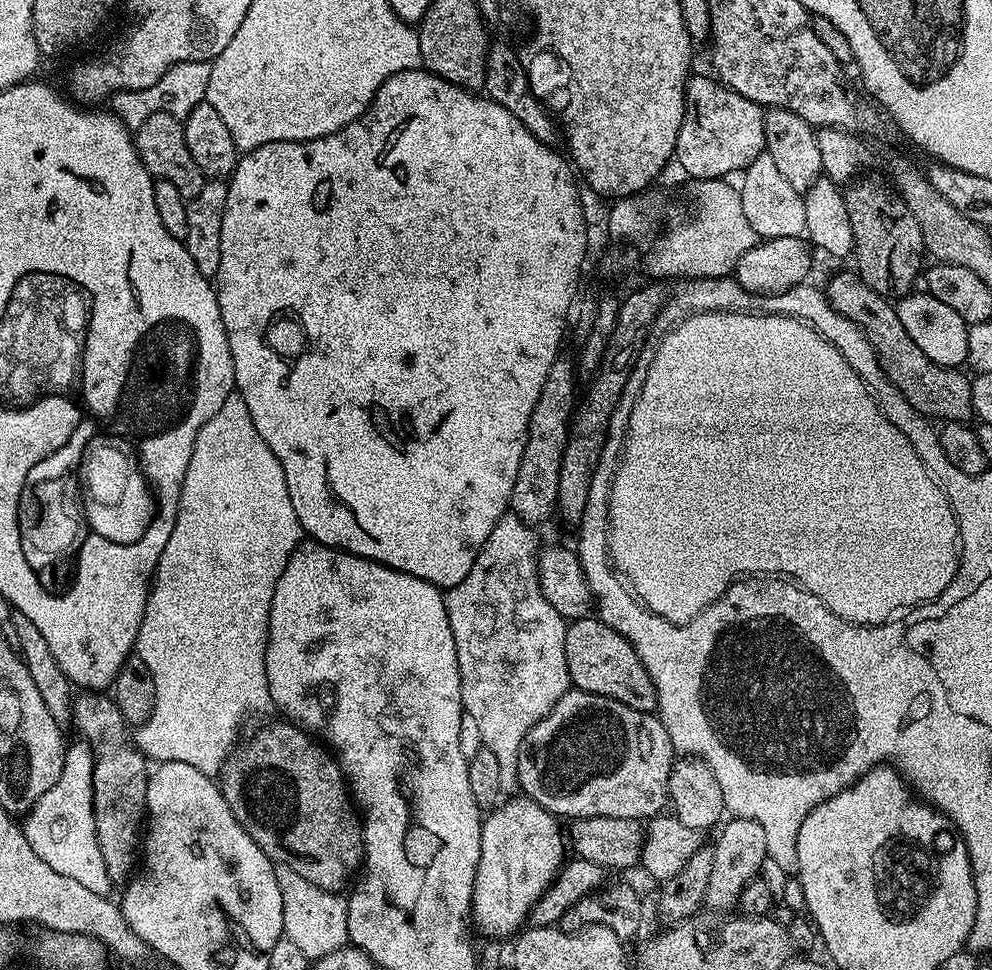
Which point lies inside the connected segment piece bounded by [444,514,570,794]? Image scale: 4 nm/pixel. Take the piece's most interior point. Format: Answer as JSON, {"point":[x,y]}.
{"point":[511,643]}

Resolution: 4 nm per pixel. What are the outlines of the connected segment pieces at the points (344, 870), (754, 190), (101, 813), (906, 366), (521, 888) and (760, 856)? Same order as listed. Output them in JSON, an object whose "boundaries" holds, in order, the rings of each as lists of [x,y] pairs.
{"boundaries":[[[[291,722],[283,723],[268,724],[258,729],[245,742],[244,748],[242,744],[229,755],[218,776],[220,790],[234,818],[238,818],[246,834],[258,842],[260,849],[273,862],[290,866],[290,870],[302,874],[306,882],[314,882],[314,886],[322,890],[340,892],[343,884],[357,875],[364,858],[361,817],[354,807],[346,777],[333,753],[303,728],[297,728]]],[[[767,154],[754,158],[754,162],[750,162],[750,166],[739,177],[738,187],[742,198],[742,214],[746,214],[746,222],[754,226],[757,237],[773,240],[803,237],[807,233],[804,197],[797,188],[790,186],[790,182],[786,182],[786,178],[782,178],[774,158]]],[[[77,695],[74,700],[74,728],[91,744],[96,757],[92,775],[92,805],[98,846],[102,850],[108,876],[113,882],[127,881],[138,864],[138,837],[148,807],[146,790],[150,775],[149,761],[139,748],[130,743],[129,725],[111,695]]],[[[855,271],[840,272],[828,280],[826,295],[830,306],[838,310],[850,322],[854,322],[866,334],[870,346],[878,354],[878,362],[886,378],[922,415],[936,422],[967,421],[972,412],[972,380],[963,376],[960,368],[938,366],[922,354],[917,337],[908,333],[900,316],[888,305],[889,297],[874,291]]],[[[520,794],[515,798],[503,801],[495,810],[487,813],[481,823],[482,846],[478,858],[478,870],[474,878],[474,894],[472,895],[471,923],[484,936],[508,936],[519,933],[525,927],[528,913],[542,898],[542,894],[555,880],[566,863],[566,836],[560,833],[561,821],[552,813],[540,808],[538,802],[529,800]]],[[[741,816],[729,819],[729,821],[728,825],[725,823],[719,829],[720,837],[712,848],[714,870],[710,870],[710,886],[706,886],[704,904],[712,907],[716,912],[729,911],[728,913],[731,913],[739,905],[744,889],[752,880],[761,875],[760,867],[768,860],[768,847],[766,846],[766,830],[762,830],[758,822]]]]}

